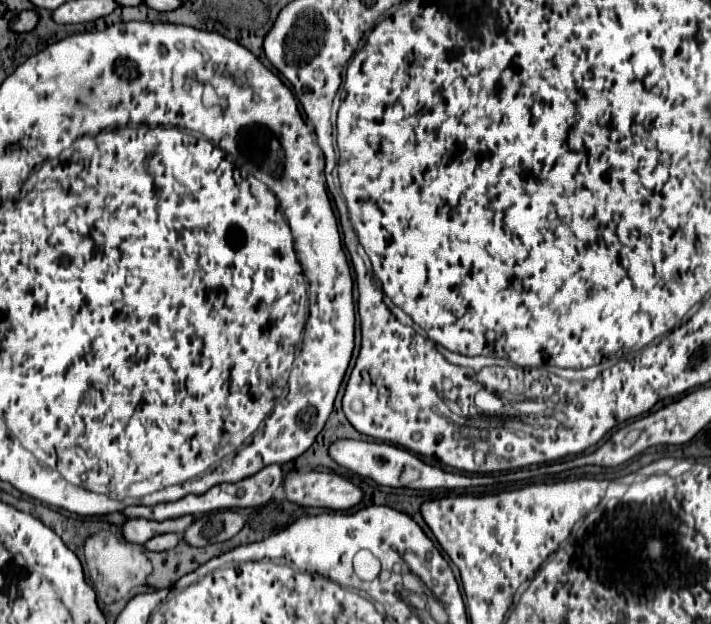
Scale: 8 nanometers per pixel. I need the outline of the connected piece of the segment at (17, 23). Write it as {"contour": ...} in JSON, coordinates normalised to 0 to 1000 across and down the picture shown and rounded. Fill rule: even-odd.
{"contour":[[[48,14],[31,18],[20,34],[17,34],[17,46],[20,50],[45,50],[53,40],[53,21]]]}

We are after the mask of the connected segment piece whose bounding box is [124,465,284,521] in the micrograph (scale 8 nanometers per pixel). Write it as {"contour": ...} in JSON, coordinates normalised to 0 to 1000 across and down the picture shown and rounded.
{"contour":[[[377,745],[371,755],[363,755],[357,764],[340,768],[335,774],[323,777],[304,777],[301,784],[290,787],[284,796],[259,796],[256,803],[245,806],[225,806],[219,813],[180,813],[174,822],[180,829],[203,829],[203,832],[217,832],[217,835],[231,835],[231,832],[245,832],[245,829],[259,829],[259,825],[278,825],[278,822],[295,822],[307,816],[332,816],[332,813],[366,813],[374,809],[385,787],[399,774],[399,758],[394,745]]]}

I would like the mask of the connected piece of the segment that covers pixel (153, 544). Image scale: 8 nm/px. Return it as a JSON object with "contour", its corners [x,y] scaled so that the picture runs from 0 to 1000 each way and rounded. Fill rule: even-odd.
{"contour":[[[250,854],[222,857],[205,870],[205,880],[208,883],[236,883],[236,880],[245,880],[253,870],[253,864],[256,864],[256,857],[250,857]]]}

